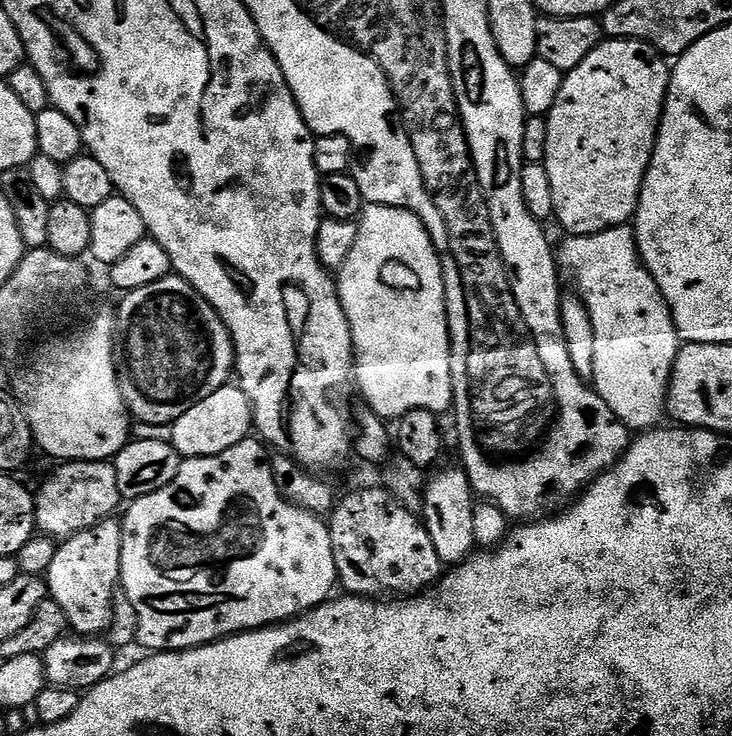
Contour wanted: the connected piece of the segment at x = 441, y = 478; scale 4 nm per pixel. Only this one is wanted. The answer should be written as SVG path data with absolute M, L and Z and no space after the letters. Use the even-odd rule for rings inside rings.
M463 467L444 468L436 477L427 481L424 489L424 511L422 519L424 528L430 534L430 542L434 542L434 550L438 550L441 565L455 566L464 563L473 555L477 547L474 538L474 510L477 501L474 499L472 483Z

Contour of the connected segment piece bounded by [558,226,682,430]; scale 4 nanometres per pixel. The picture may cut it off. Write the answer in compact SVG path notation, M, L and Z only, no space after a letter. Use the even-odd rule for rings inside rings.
M631 227L602 230L593 236L568 236L558 244L558 264L576 279L578 295L594 322L594 391L629 430L651 430L665 419L668 384L672 381L674 362L682 341L676 333L668 303L658 290L658 282L644 269L636 249L636 234Z

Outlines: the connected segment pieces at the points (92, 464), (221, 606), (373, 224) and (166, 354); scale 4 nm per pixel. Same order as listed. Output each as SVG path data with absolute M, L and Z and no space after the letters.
M69 460L61 463L60 468L44 485L36 497L36 526L43 535L49 538L67 538L90 530L94 525L115 517L116 507L122 504L122 497L118 490L118 474L115 463L107 460Z
M249 438L238 442L238 446L222 450L222 454L187 457L181 463L174 482L162 486L162 490L154 490L154 494L146 494L131 501L127 507L128 513L122 516L122 558L118 584L126 598L130 600L130 605L134 606L137 614L138 640L149 653L181 652L187 648L200 648L203 644L212 644L215 640L235 636L238 632L267 628L317 608L337 591L334 546L327 523L314 513L291 504L278 490L272 473L269 449L259 439Z
M368 204L358 217L354 250L350 250L350 258L346 258L346 262L338 270L338 291L342 302L342 310L346 314L346 322L350 322L354 378L356 382L360 382L360 390L364 394L363 403L366 407L385 422L399 421L402 416L413 410L426 410L435 414L442 414L447 408L449 411L454 404L452 399L452 339L448 333L444 275L440 265L440 255L437 254L434 242L423 222L404 208L395 208L385 204Z
M169 274L150 286L127 293L118 307L118 320L128 331L128 372L136 388L148 400L131 401L130 412L142 424L166 424L182 418L202 398L210 398L214 390L229 383L228 375L234 372L232 339L222 318L186 281L175 274Z

